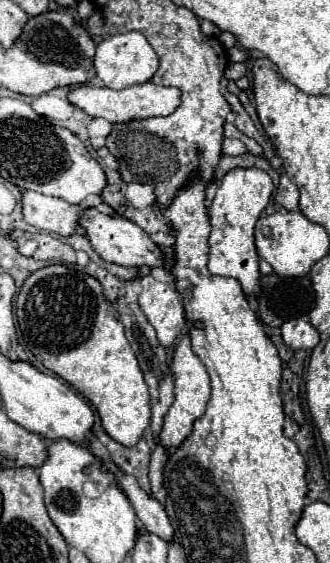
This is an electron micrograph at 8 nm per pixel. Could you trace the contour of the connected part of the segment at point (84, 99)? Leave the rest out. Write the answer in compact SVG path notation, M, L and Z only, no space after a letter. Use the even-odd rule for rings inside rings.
M154 82L136 84L124 90L110 90L110 88L94 88L94 86L80 86L68 94L68 100L84 110L90 116L106 118L114 124L130 122L130 120L142 120L142 118L154 118L154 116L168 116L180 106L180 90L170 86L158 86Z

